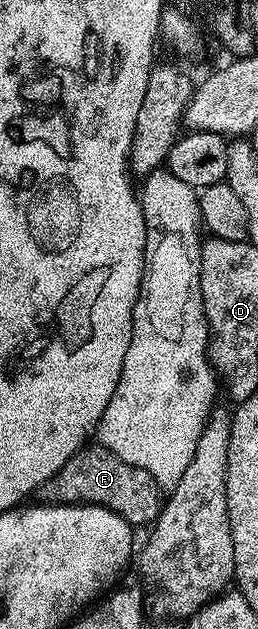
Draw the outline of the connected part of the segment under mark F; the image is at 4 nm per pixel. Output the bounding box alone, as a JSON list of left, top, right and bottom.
[40,444,163,527]

